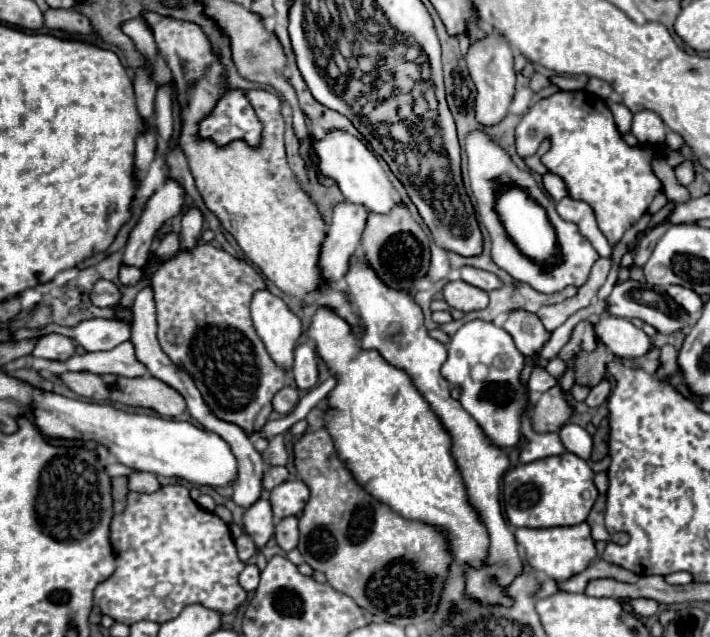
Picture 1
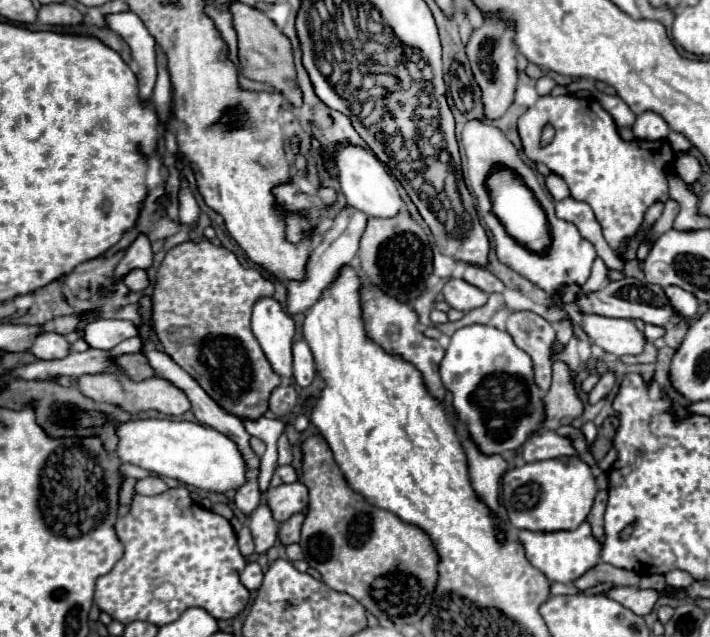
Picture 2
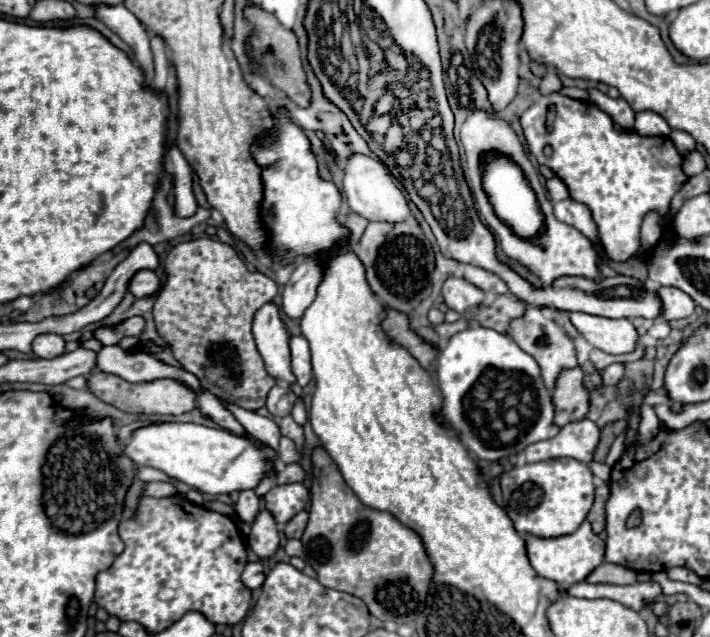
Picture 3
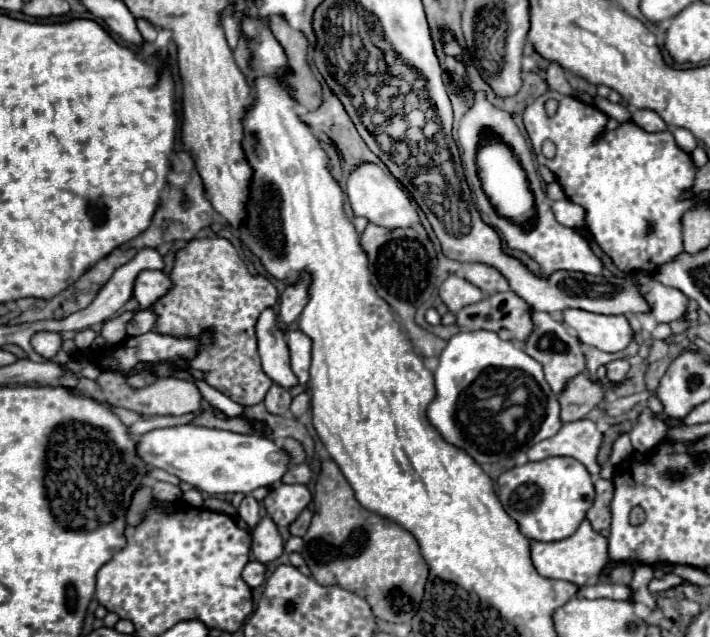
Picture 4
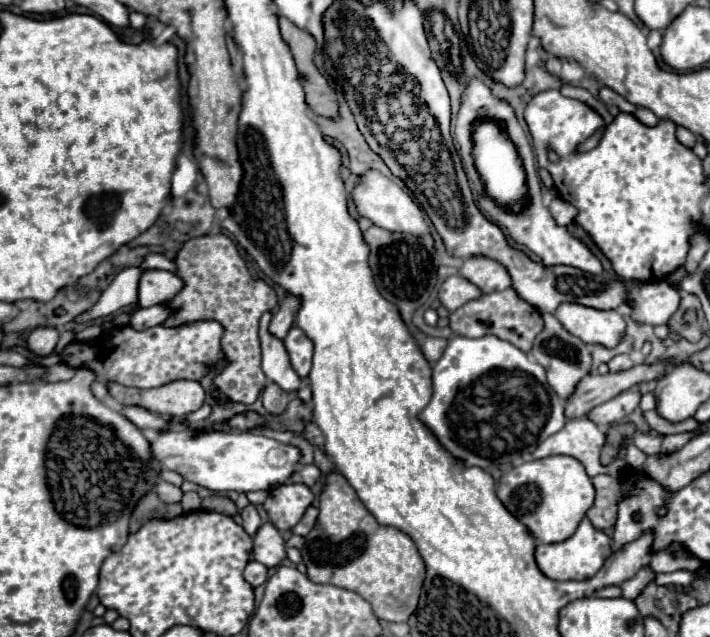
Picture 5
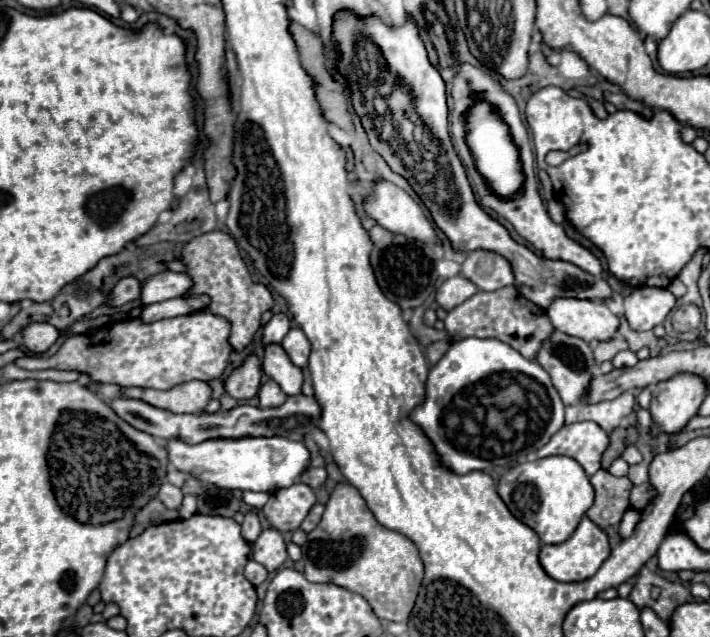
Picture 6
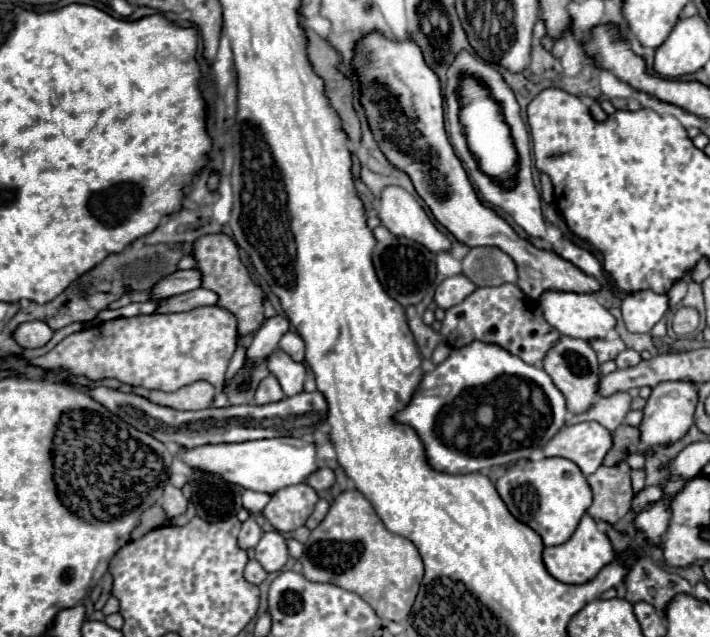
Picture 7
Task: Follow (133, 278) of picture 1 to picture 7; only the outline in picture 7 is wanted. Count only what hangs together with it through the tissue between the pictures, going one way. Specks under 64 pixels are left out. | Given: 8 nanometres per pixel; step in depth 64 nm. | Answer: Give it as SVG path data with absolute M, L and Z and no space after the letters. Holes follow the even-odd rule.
M176 270L174 274L158 280L150 292L152 292L152 300L166 300L170 296L178 296L196 288L200 288L198 270Z

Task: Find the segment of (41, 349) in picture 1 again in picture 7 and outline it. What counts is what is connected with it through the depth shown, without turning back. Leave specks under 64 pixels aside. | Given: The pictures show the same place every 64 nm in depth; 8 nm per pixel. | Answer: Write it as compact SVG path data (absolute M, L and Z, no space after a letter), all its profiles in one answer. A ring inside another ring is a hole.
M24 322L16 328L14 340L22 348L42 348L54 336L54 330L46 322Z

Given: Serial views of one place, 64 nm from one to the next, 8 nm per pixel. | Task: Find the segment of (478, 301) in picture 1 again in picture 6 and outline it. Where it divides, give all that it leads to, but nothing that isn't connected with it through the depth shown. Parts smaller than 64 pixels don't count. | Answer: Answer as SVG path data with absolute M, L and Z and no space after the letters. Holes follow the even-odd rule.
M452 276L442 284L442 294L440 288L436 292L436 300L444 310L452 310L456 306L460 306L462 302L466 302L468 298L472 298L478 292L478 288L466 280L464 276Z

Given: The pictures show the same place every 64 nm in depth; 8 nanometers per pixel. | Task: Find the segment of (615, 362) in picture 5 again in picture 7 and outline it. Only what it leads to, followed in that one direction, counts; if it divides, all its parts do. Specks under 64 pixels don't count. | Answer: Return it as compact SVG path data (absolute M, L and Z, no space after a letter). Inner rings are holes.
M624 350L624 352L620 352L618 356L616 356L616 366L618 368L630 368L630 366L636 366L638 362L640 362L642 358L640 358L640 354L636 352L636 350Z

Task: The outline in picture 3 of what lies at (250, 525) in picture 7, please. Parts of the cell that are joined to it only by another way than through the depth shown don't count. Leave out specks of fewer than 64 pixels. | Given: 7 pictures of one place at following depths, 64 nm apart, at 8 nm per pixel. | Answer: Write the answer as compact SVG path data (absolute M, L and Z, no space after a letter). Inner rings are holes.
M242 490L234 508L236 508L240 520L252 522L260 510L260 498L256 496L254 490Z

